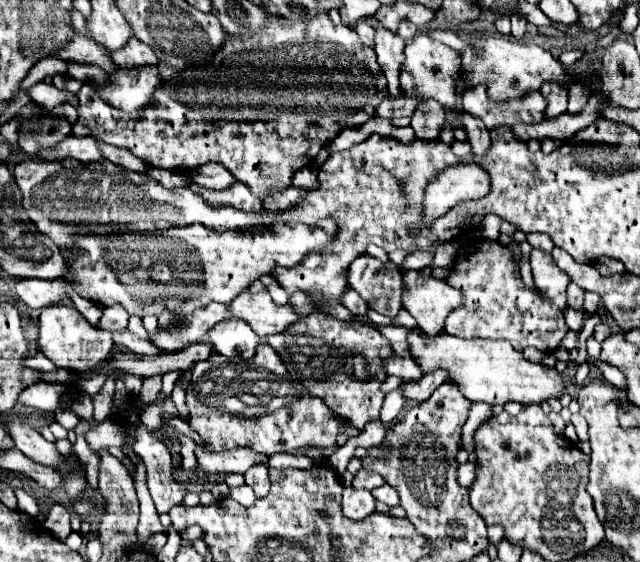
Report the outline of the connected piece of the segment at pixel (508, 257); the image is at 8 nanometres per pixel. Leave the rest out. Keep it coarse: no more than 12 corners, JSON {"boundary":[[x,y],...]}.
{"boundary":[[462,247],[444,331],[558,349],[570,277],[532,249],[534,289],[510,249]]}

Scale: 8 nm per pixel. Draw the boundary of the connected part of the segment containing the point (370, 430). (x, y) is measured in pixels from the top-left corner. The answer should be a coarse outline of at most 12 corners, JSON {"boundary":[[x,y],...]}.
{"boundary":[[370,421],[362,435],[354,437],[356,447],[380,445],[386,435],[382,421]]}

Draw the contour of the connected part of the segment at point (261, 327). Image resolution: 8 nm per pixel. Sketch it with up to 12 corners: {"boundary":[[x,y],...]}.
{"boundary":[[242,291],[230,313],[258,337],[282,333],[300,319],[268,291]]}

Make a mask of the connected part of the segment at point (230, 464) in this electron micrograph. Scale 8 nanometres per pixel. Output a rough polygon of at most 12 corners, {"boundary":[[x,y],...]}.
{"boundary":[[240,447],[232,451],[194,449],[196,475],[244,473],[268,457]]}

